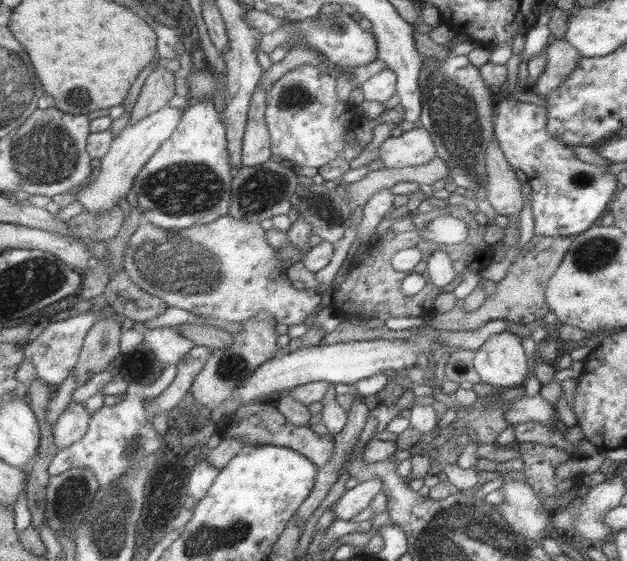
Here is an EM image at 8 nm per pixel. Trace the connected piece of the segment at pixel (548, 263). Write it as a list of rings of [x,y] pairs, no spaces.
[[[534,234],[523,245],[523,248],[507,269],[506,275],[496,283],[494,293],[486,297],[477,309],[466,312],[463,308],[455,306],[449,312],[443,314],[432,313],[430,321],[427,323],[429,328],[438,331],[453,331],[455,329],[472,331],[481,328],[489,320],[497,318],[526,326],[537,322],[549,311],[544,299],[544,290],[549,277],[559,267],[559,263],[561,263],[573,239],[573,235],[537,236]]]

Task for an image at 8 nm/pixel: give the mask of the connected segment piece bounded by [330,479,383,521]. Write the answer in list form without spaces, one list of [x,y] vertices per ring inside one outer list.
[[[371,479],[359,482],[351,490],[345,490],[330,508],[334,520],[349,521],[361,510],[369,508],[371,499],[379,494],[381,488],[379,479]]]

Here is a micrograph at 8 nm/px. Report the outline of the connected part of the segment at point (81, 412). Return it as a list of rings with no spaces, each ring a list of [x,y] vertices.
[[[71,399],[57,417],[52,426],[56,452],[77,442],[86,433],[90,414],[85,410],[84,402],[77,403]]]

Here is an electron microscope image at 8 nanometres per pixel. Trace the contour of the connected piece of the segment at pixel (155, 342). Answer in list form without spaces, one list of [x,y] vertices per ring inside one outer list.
[[[156,327],[143,334],[142,348],[149,350],[159,362],[170,365],[180,362],[196,344],[174,327]]]

